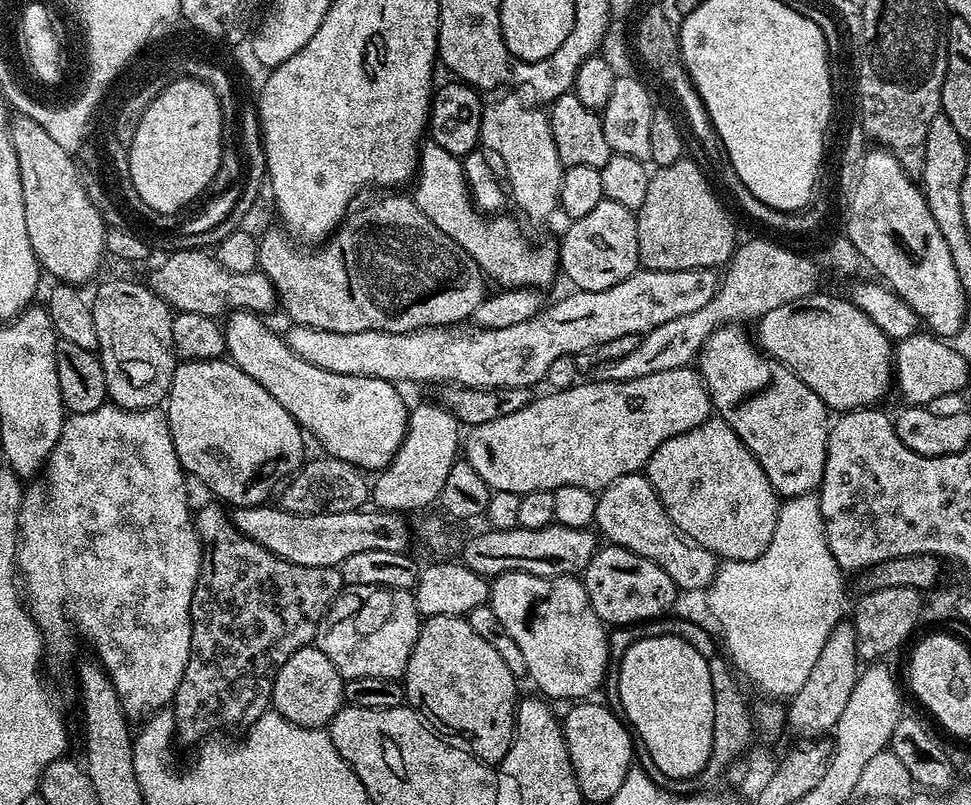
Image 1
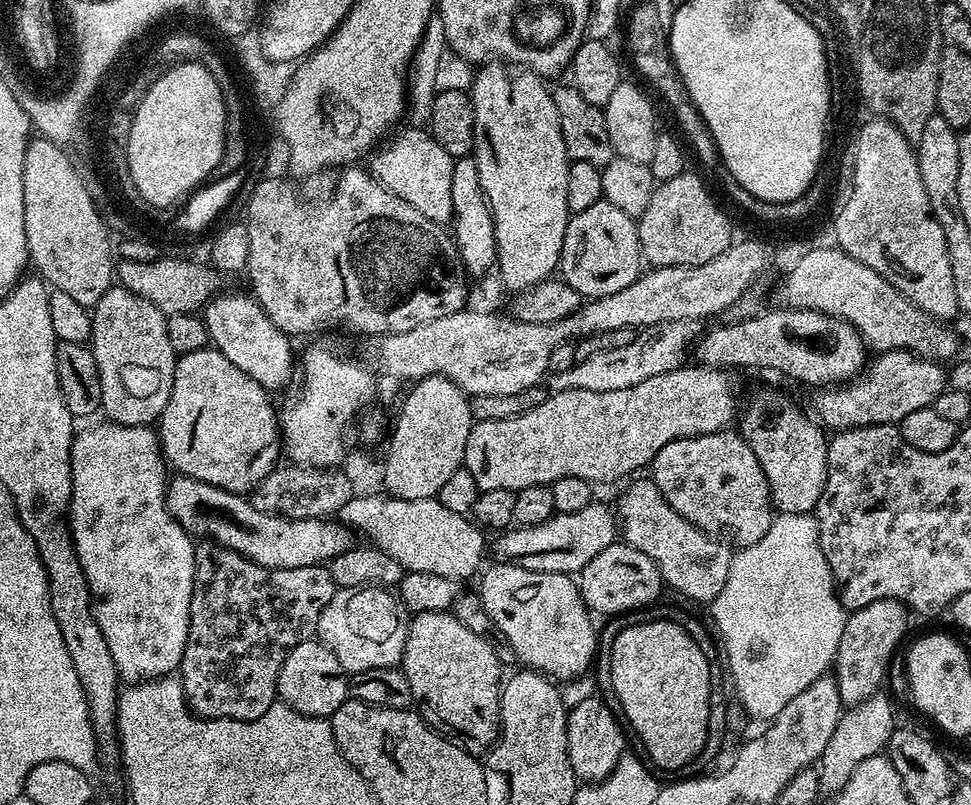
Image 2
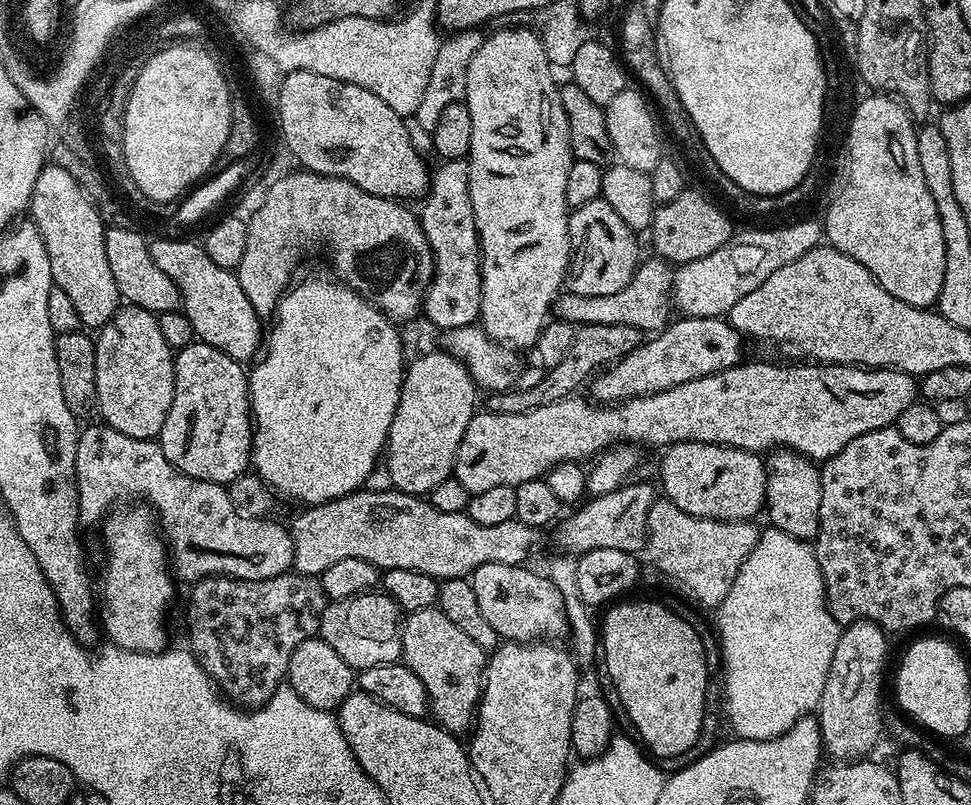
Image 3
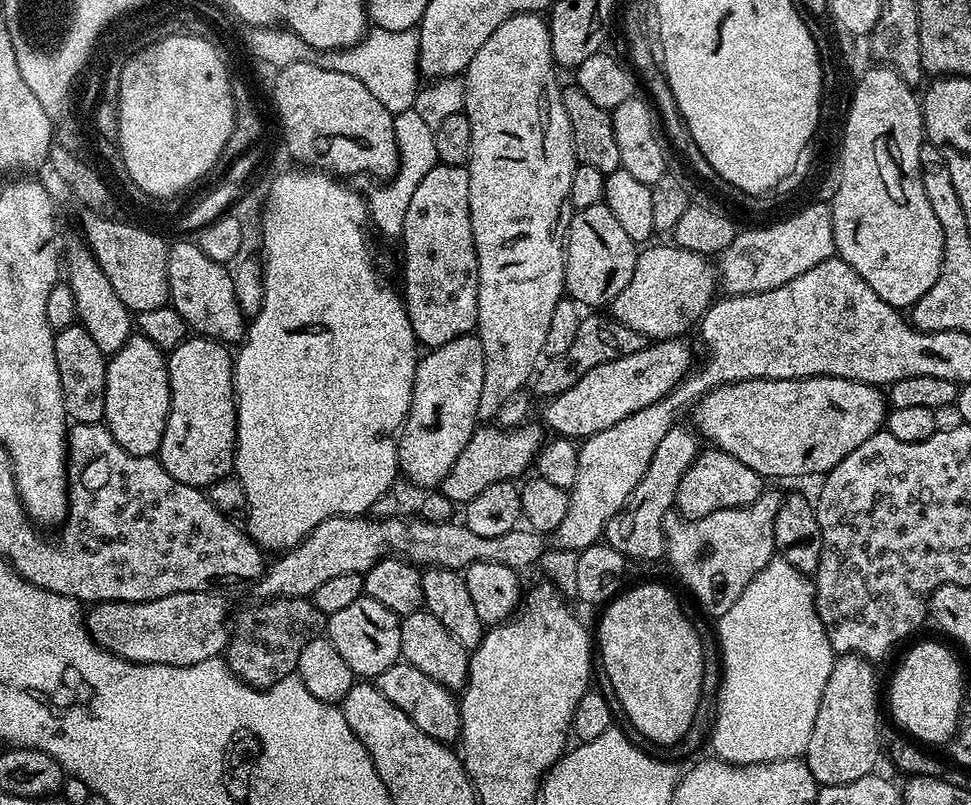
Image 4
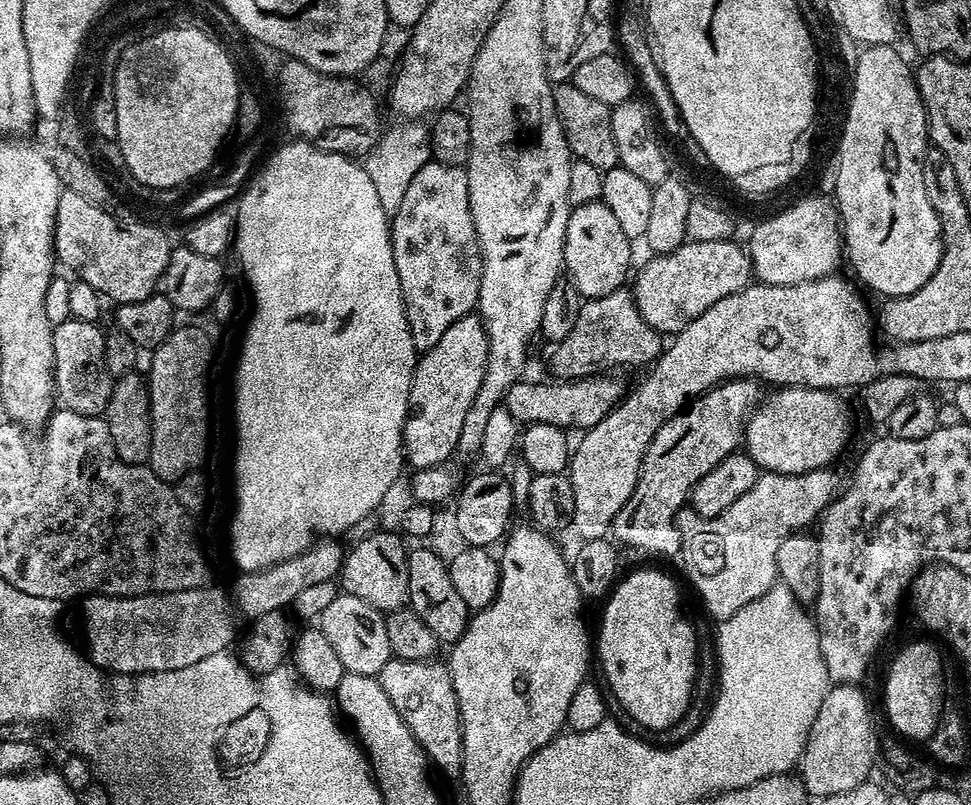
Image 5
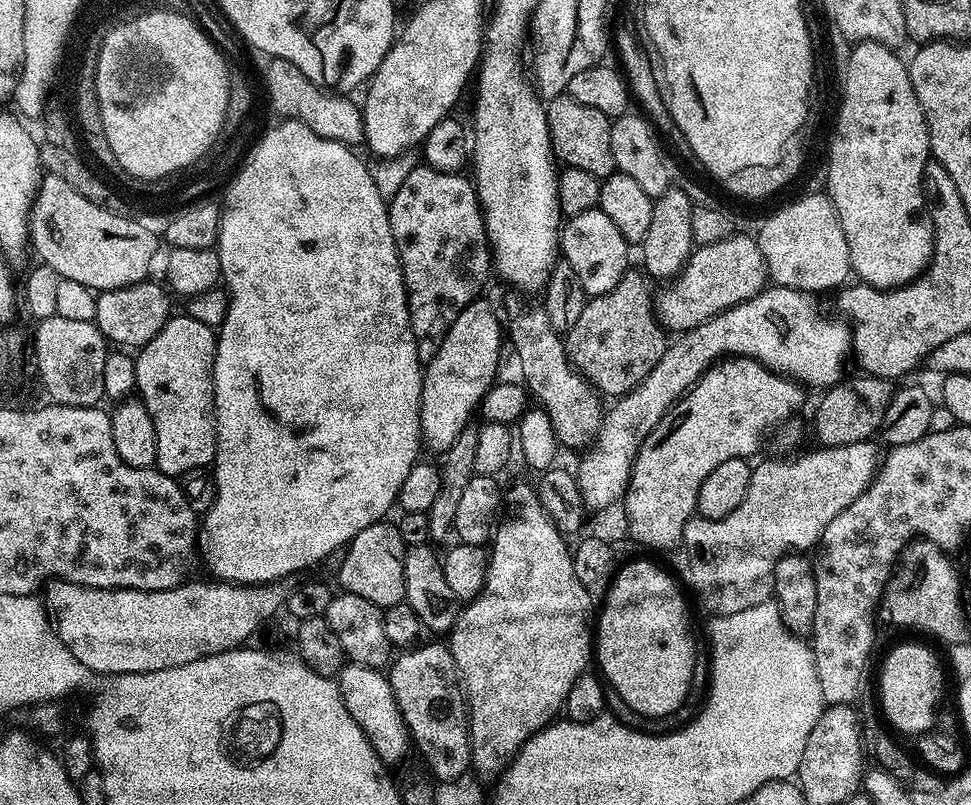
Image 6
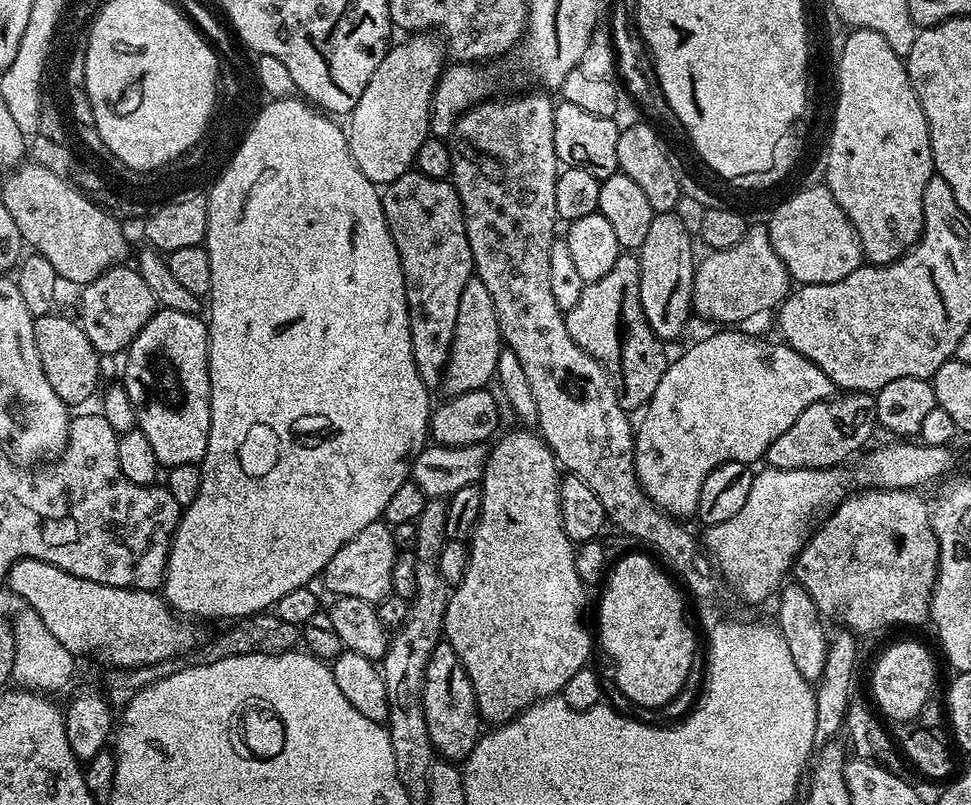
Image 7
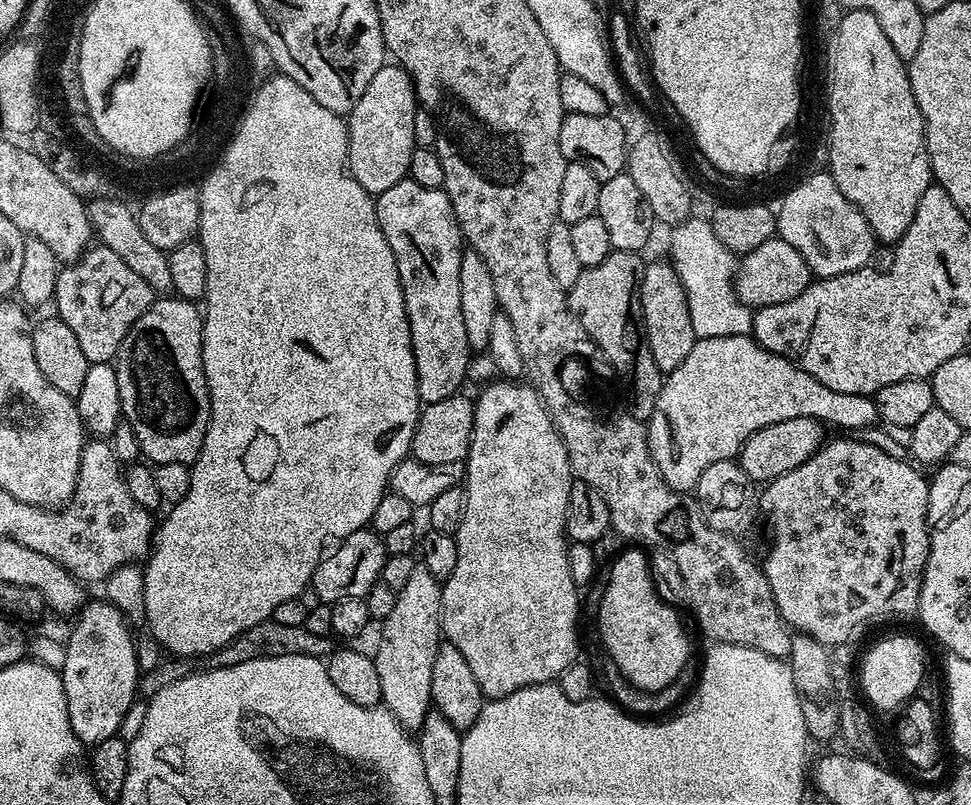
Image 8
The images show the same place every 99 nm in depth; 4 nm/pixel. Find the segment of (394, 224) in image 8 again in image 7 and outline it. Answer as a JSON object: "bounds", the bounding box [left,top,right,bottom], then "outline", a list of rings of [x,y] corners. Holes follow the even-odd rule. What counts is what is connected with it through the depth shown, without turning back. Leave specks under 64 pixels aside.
{"bounds":[382,170,474,390],"outline":[[[409,170],[406,174],[402,174],[402,178],[398,178],[392,184],[387,185],[383,189],[382,199],[384,201],[384,217],[388,223],[390,234],[394,238],[394,246],[398,250],[398,258],[404,275],[406,298],[408,299],[408,317],[410,318],[410,338],[412,339],[412,349],[414,350],[414,366],[418,366],[418,378],[422,378],[424,385],[430,390],[436,390],[436,388],[439,389],[441,387],[444,379],[444,368],[448,365],[450,350],[454,342],[454,322],[458,318],[458,301],[462,299],[462,290],[466,290],[466,282],[473,279],[474,276],[470,242],[466,238],[466,222],[464,221],[462,202],[458,198],[456,188],[453,186],[451,179],[439,180],[438,178],[430,178],[426,174],[415,170]]]}

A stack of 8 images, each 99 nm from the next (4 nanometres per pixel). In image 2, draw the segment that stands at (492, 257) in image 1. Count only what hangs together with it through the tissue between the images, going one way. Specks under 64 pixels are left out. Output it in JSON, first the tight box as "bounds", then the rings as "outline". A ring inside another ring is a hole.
{"bounds":[371,126,454,226],"outline":[[[420,126],[407,127],[401,127],[395,133],[396,137],[393,135],[387,143],[371,153],[371,174],[380,183],[385,184],[391,192],[398,194],[398,198],[410,202],[414,210],[430,218],[430,222],[441,226],[447,225],[447,220],[449,223],[454,216],[454,198],[450,190],[450,182],[454,174],[454,157],[446,154],[442,146],[438,146],[431,131]]]}

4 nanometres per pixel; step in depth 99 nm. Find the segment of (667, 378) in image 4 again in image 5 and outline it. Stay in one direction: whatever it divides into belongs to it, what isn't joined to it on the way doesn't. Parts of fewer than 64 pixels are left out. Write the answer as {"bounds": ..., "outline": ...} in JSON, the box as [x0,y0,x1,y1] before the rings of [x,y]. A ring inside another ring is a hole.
{"bounds":[503,374,626,430],"outline":[[[616,374],[586,376],[583,380],[551,382],[552,384],[531,384],[528,378],[519,384],[510,386],[504,395],[503,407],[507,408],[513,418],[528,424],[549,424],[565,430],[593,428],[606,414],[611,412],[626,395],[626,387]]]}

